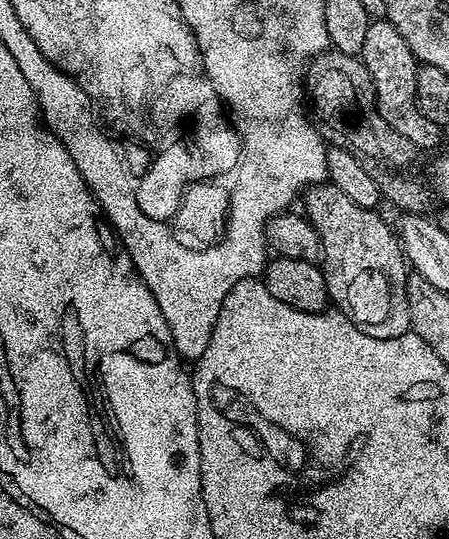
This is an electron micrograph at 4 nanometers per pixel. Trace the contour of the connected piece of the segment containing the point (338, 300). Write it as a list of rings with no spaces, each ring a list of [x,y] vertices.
[[[329,181],[305,188],[305,199],[304,214],[320,237],[320,266],[329,302],[352,322],[357,323],[359,329],[368,333],[368,337],[387,339],[407,334],[410,331],[406,292],[408,264],[405,255],[402,254],[402,244],[398,241],[395,228],[380,221],[374,209],[356,205],[356,201],[350,200],[345,193],[340,193],[340,189]]]

